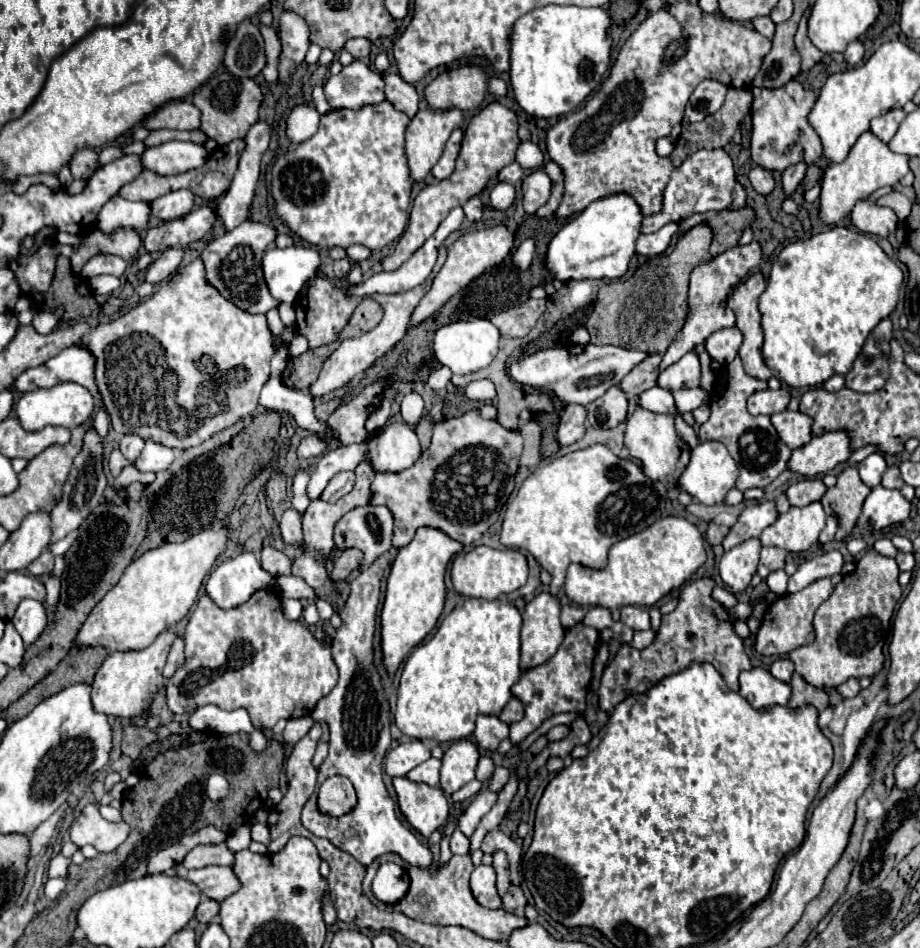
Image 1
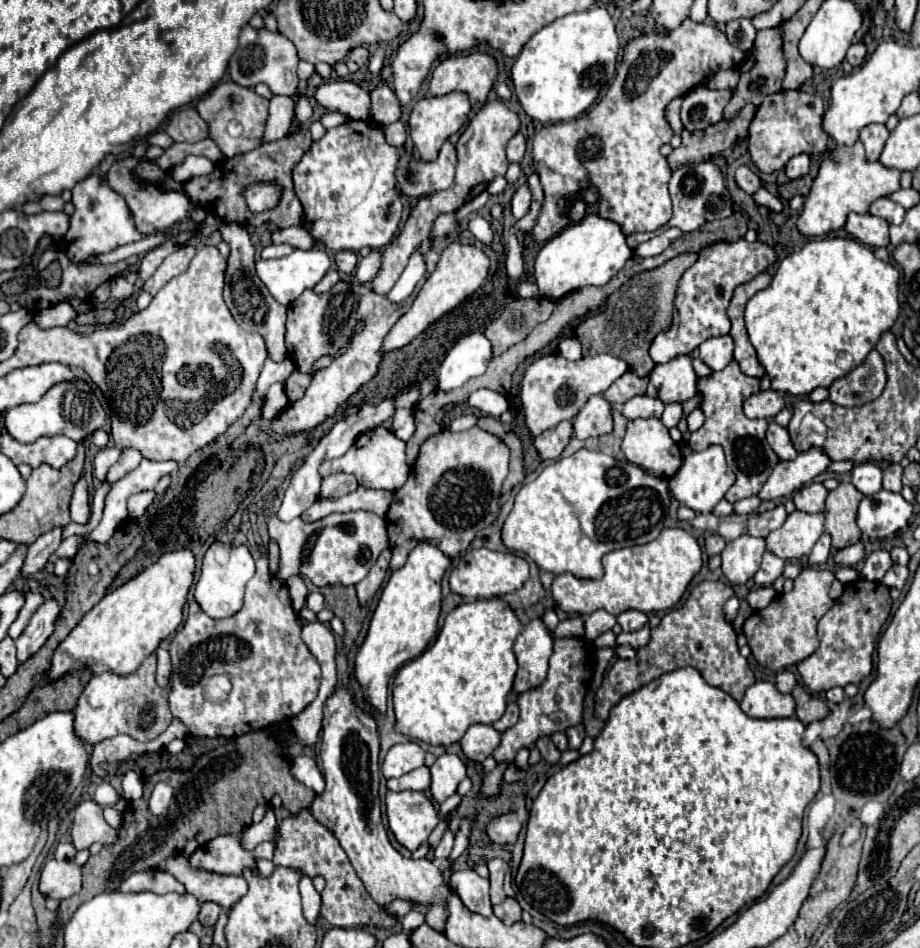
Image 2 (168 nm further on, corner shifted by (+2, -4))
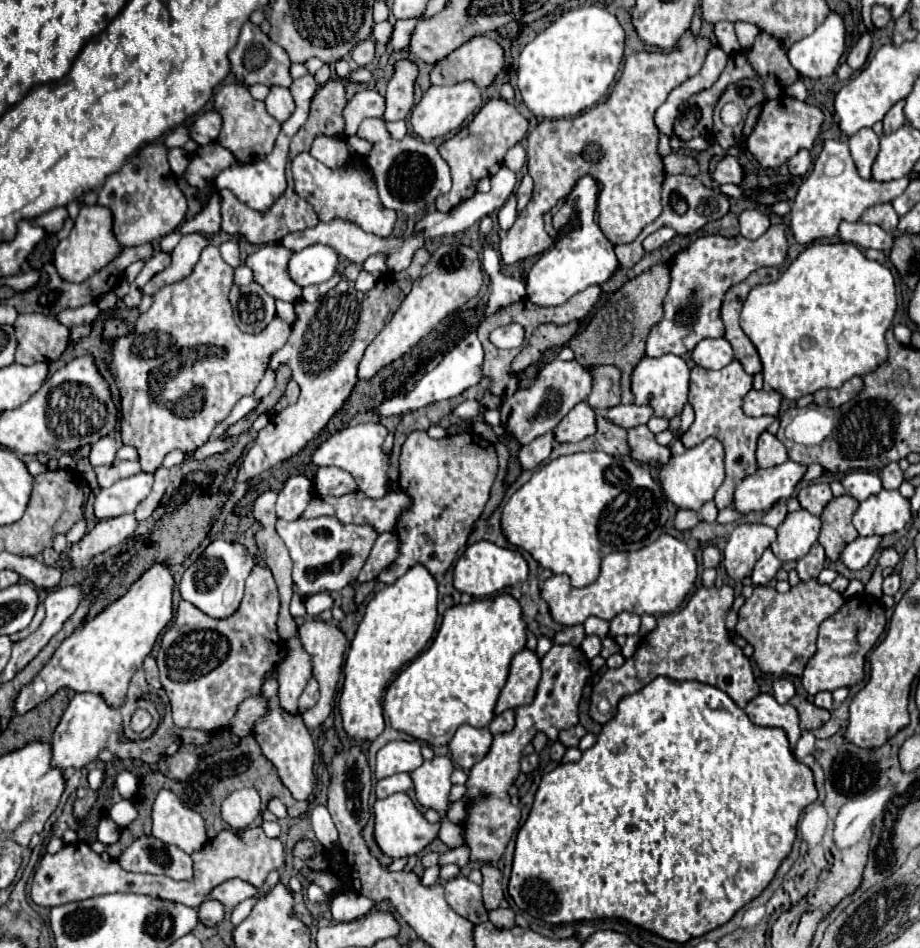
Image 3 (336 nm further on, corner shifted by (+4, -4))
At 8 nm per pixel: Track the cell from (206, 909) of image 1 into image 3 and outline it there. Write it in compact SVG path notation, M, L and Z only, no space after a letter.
M206 899L198 909L198 917L206 927L214 927L216 923L220 923L224 919L224 905L220 901Z

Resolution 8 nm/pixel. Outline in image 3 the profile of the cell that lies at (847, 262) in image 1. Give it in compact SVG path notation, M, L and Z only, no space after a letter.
M812 243L788 265L788 269L780 275L778 281L768 283L768 285L756 285L750 291L748 299L744 301L742 313L740 313L740 327L760 353L760 359L764 365L764 369L762 369L764 389L778 391L780 395L784 395L788 399L800 399L802 395L816 393L818 389L824 389L824 387L840 387L844 381L852 379L854 375L866 375L872 369L876 369L876 365L880 365L888 355L884 333L886 333L886 329L890 329L894 313L896 313L896 287L894 287L894 277L888 267L880 265L878 261L866 259L866 255L852 243Z

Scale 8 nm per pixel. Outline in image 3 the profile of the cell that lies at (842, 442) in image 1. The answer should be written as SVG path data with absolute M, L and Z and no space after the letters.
M786 461L784 465L770 469L758 469L736 487L734 507L742 513L768 511L780 499L788 499L804 475L806 465L796 461Z

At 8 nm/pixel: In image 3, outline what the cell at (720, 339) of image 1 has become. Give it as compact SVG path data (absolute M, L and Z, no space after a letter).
M720 337L720 339L702 339L696 345L696 353L692 351L692 359L696 361L696 365L704 369L722 369L734 359L734 355L730 343L724 337Z

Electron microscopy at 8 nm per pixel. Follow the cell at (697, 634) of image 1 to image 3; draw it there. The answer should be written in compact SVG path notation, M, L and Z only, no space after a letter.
M702 585L692 593L692 597L682 609L656 617L658 627L642 639L636 653L630 659L626 659L622 667L608 669L602 675L602 679L594 685L590 717L604 725L608 721L608 713L598 711L598 701L602 697L610 701L614 711L616 703L622 697L640 691L658 675L678 679L678 681L700 681L706 685L714 685L724 693L728 693L732 701L744 709L744 705L752 697L756 697L760 689L754 679L748 657L742 653L740 647L732 643L730 633L726 631L724 625L726 611L732 607L732 601L734 601L734 589L730 585L724 585L722 589Z

